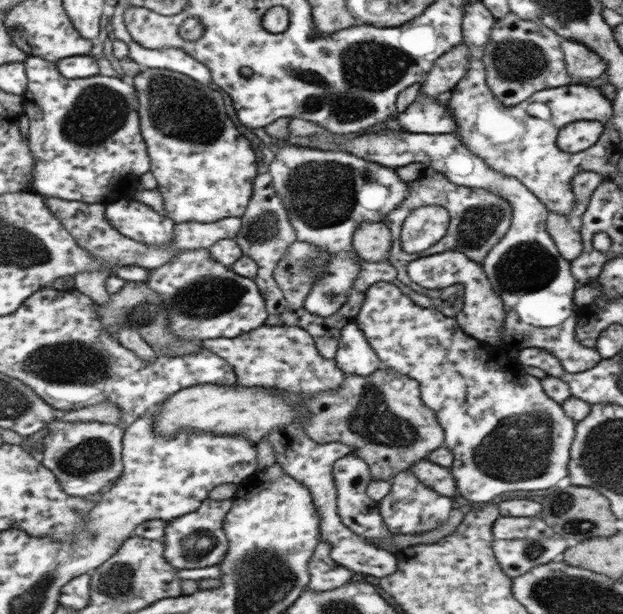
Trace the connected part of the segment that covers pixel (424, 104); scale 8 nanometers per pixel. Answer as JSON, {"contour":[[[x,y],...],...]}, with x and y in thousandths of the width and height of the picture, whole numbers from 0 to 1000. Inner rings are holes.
{"contour":[[[714,148],[693,161],[673,151],[645,184],[636,186],[634,200],[658,217],[729,218],[732,202],[714,173],[721,155]]]}

